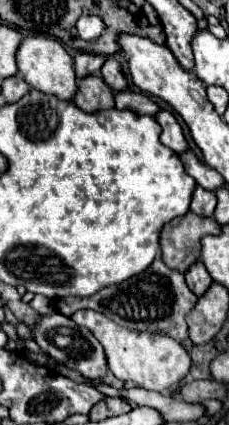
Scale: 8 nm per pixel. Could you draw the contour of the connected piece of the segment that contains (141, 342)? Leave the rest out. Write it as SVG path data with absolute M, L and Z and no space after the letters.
M81 309L73 313L73 321L77 325L85 325L97 337L97 341L105 349L109 371L121 381L131 381L137 387L163 393L167 389L177 387L189 373L189 367L191 367L189 351L167 335L131 331L113 323L109 317L101 315L99 311L89 311L89 309Z

